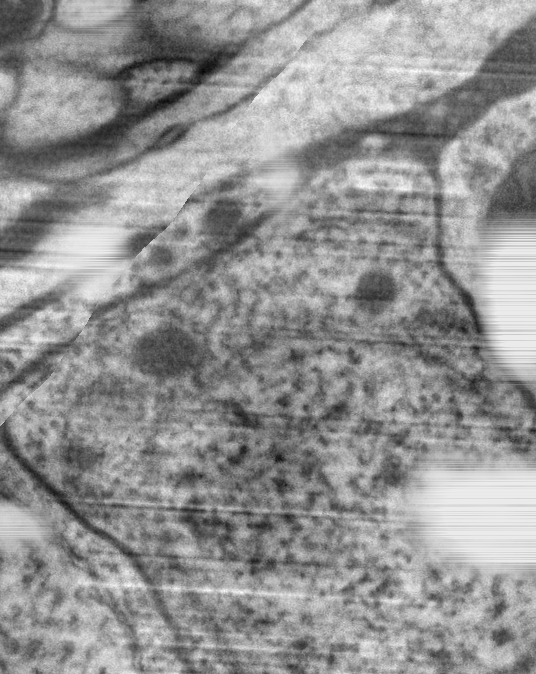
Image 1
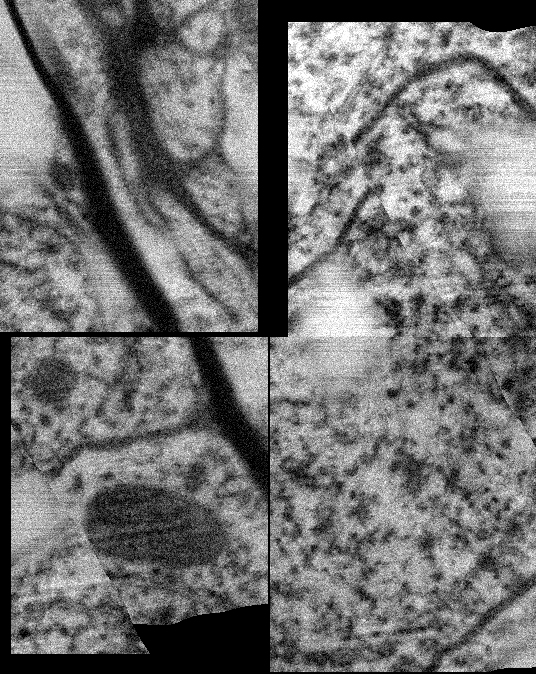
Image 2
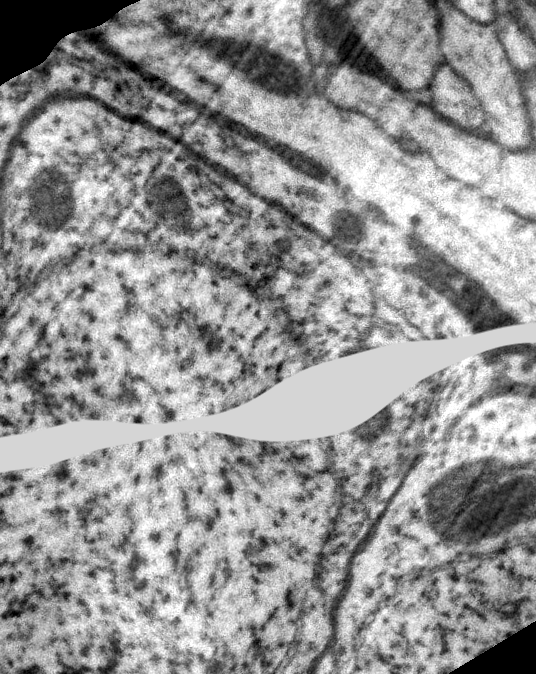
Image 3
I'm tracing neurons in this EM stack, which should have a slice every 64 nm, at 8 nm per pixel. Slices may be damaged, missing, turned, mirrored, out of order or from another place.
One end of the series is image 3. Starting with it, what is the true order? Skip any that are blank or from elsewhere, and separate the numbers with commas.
3, 1, 2

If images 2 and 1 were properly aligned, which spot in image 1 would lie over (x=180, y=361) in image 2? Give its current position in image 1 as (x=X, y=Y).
(x=369, y=176)

